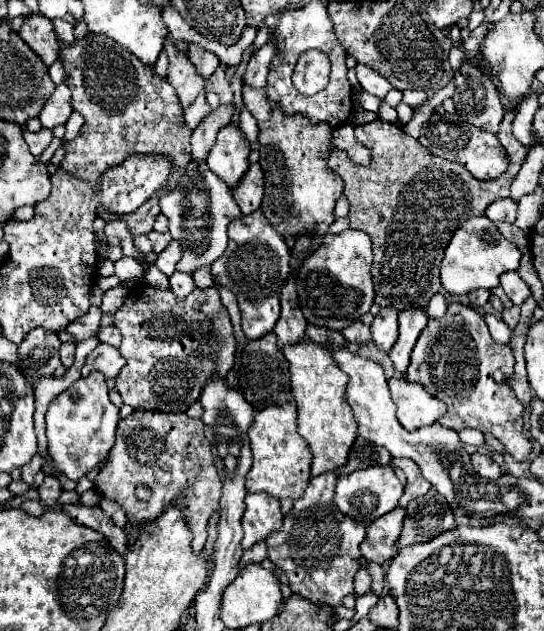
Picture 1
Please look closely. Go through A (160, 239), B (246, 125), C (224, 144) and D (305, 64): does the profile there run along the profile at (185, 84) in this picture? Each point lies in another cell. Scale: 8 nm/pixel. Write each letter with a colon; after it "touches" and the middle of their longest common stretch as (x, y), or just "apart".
A: apart
B: apart
C: apart
D: apart

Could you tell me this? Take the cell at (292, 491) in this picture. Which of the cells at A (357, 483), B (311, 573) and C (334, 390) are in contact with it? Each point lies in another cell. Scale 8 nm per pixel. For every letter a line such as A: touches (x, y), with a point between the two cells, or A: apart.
A: apart
B: touches (305, 490)
C: touches (303, 438)

